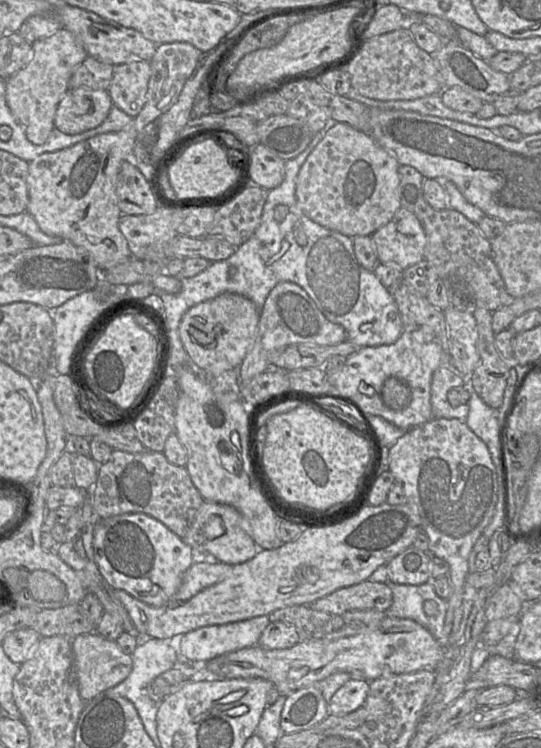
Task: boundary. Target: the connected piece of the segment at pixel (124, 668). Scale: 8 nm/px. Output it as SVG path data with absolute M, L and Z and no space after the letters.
M97 632L72 638L71 648L79 694L85 702L120 684L129 676L132 670L131 655L125 654L116 641L106 640Z

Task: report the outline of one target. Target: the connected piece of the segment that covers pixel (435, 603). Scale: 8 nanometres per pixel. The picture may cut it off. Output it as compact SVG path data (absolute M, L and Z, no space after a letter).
M432 581L421 585L389 584L393 601L386 612L387 615L415 621L428 630L443 646L447 601L435 593Z

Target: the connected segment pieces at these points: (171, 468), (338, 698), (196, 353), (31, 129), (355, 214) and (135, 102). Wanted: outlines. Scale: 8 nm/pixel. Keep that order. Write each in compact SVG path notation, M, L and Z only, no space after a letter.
M113 449L110 459L100 467L96 483L89 490L99 519L145 513L161 521L180 538L187 534L204 501L186 467L174 465L163 452L151 450L129 453Z
M359 675L341 686L328 702L329 714L344 716L363 706L369 692L369 681Z
M223 293L194 305L179 325L179 337L189 361L212 375L238 369L256 337L259 315L251 300L235 293Z
M62 27L54 35L36 40L32 44L32 59L20 71L6 80L6 102L12 115L25 130L27 139L44 144L54 129L58 104L69 90L69 79L74 70L88 56L74 35Z
M331 122L323 139L301 166L296 178L296 199L303 213L321 226L354 238L371 236L387 224L401 207L399 200L399 163L370 135L349 124Z
M135 60L113 65L113 77L107 90L113 104L136 117L146 102L150 76L150 61Z

